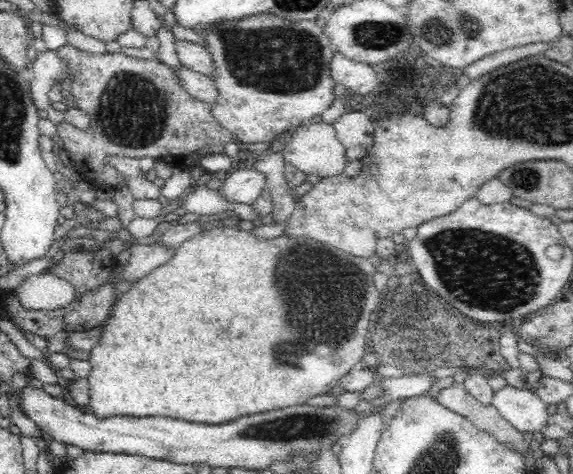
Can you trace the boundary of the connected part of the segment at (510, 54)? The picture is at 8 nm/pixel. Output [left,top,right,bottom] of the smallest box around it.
[462,42,550,79]

